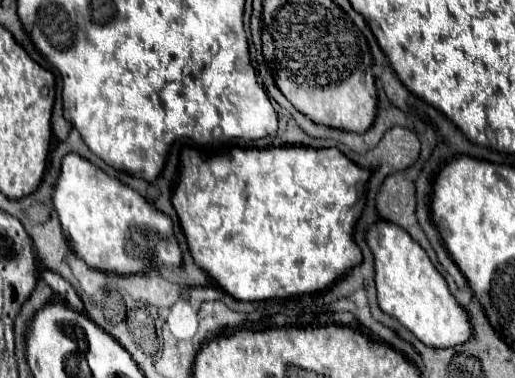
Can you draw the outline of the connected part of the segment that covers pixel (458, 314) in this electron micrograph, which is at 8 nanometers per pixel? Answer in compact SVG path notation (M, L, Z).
M377 221L365 231L369 249L375 259L377 303L383 313L395 317L419 341L429 347L455 347L471 335L469 317L449 293L441 273L433 267L427 253L411 239L411 235L391 221Z

